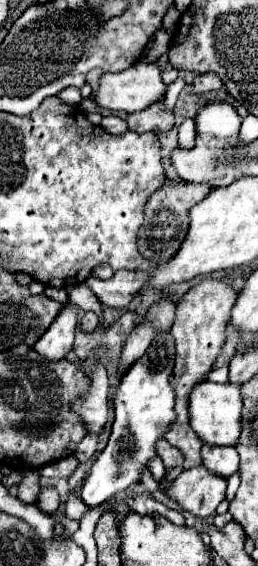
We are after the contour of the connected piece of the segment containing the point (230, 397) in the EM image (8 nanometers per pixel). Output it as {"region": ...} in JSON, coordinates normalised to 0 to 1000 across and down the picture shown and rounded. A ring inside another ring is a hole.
{"region":[[[779,671],[733,689],[725,703],[733,749],[764,770],[833,788],[903,788],[934,763],[934,696],[919,678],[841,678],[818,671]]]}

